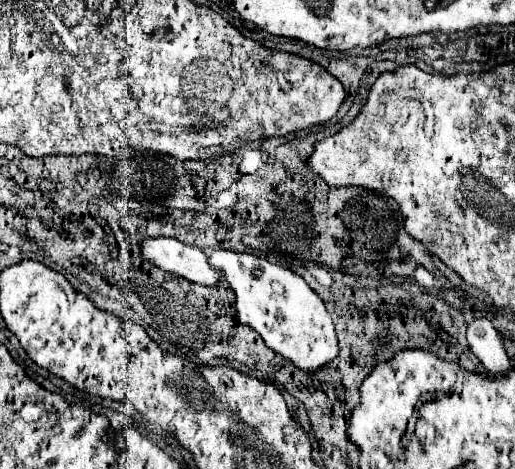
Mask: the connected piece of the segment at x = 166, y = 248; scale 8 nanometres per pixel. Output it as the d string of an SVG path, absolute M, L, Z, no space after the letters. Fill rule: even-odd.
M173 237L145 239L141 243L141 253L149 263L199 285L213 287L223 277L219 267L211 267L211 263L207 263L207 251L185 245Z

